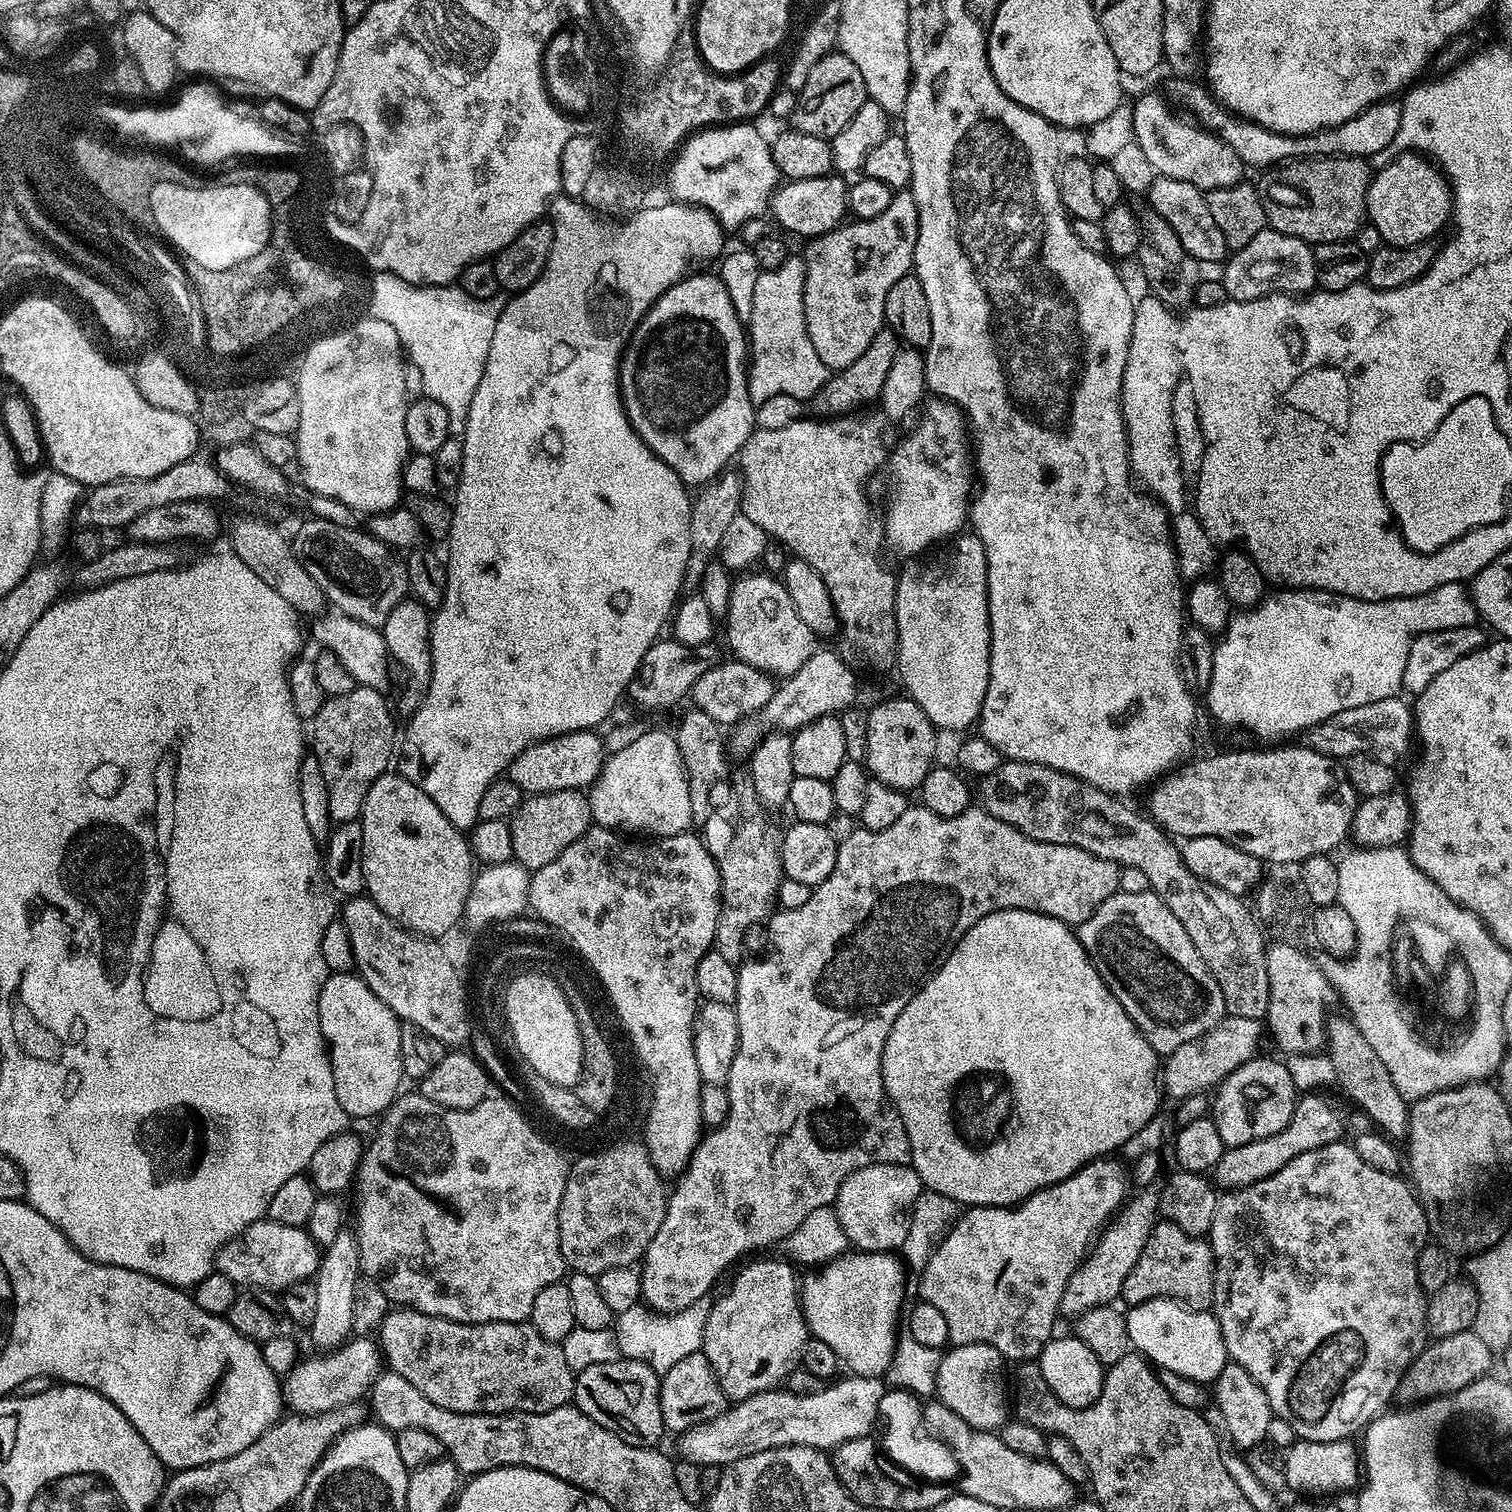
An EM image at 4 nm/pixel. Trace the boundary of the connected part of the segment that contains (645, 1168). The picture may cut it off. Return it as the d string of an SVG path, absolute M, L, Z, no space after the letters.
M628 1140L625 1144L612 1144L609 1148L602 1149L601 1152L592 1152L589 1156L580 1156L576 1161L571 1161L566 1186L562 1190L562 1202L558 1206L558 1238L560 1239L560 1249L565 1265L572 1272L581 1272L597 1277L606 1270L614 1270L618 1266L631 1268L637 1262L643 1261L645 1250L650 1246L654 1234L658 1234L658 1226L662 1226L662 1218L668 1212L668 1196L666 1195L666 1188L664 1192L664 1184L666 1184L665 1177L656 1171L651 1158L648 1157L648 1148L643 1142L636 1141L635 1144L634 1141Z

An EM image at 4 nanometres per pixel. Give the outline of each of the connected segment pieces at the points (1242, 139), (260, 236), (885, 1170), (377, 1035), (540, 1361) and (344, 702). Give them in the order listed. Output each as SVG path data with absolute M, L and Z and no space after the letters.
M1172 78L1168 84L1166 96L1169 101L1181 100L1192 111L1191 119L1208 132L1213 132L1222 142L1226 142L1238 154L1238 158L1249 169L1267 170L1277 167L1289 160L1314 160L1317 156L1359 156L1370 158L1378 154L1378 150L1386 150L1390 142L1394 142L1394 134L1398 134L1400 121L1400 104L1395 99L1380 100L1362 110L1354 118L1342 122L1333 128L1318 130L1301 136L1278 134L1274 130L1266 130L1252 120L1228 111L1207 87L1192 84L1188 78Z
M225 182L209 183L196 189L180 186L157 185L152 192L152 203L156 206L157 229L176 248L184 251L187 258L209 267L210 270L226 270L228 267L238 267L247 259L262 251L268 241L272 229L272 214L266 199L261 192L249 184L234 184Z
M872 1163L848 1175L832 1207L848 1241L861 1252L896 1252L909 1236L912 1210L924 1191L916 1169L909 1164Z
M334 972L320 991L318 1022L328 1046L328 1056L332 1059L334 1094L338 1094L342 1110L353 1121L368 1120L387 1112L401 1091L400 1080L405 1079L400 1053L400 1017L378 998L378 994L374 994L374 990L370 990L360 975Z
M393 1307L380 1323L378 1343L387 1367L402 1374L422 1398L430 1398L442 1410L462 1414L502 1416L506 1412L542 1414L565 1407L576 1391L576 1377L566 1366L566 1354L557 1341L542 1338L531 1322L511 1324L459 1324L446 1318L422 1314L413 1308Z
M356 687L354 690L350 690L350 694L342 694L341 696L329 696L324 701L322 710L318 710L318 714L310 721L310 752L318 758L318 766L322 766L322 774L326 778L326 790L330 793L330 814L332 815L333 821L336 824L350 824L359 821L360 812L364 808L366 802L366 794L370 794L370 786L374 786L374 782L383 772L389 771L391 762L394 760L394 749L398 744L398 728L392 725L392 716L394 717L393 709L384 701L385 693L378 688L362 688Z

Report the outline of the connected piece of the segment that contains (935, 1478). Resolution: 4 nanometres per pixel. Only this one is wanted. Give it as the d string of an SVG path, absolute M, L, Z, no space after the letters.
M892 1388L891 1390L885 1391L884 1397L881 1400L878 1420L882 1426L884 1423L884 1444L882 1440L882 1448L883 1451L884 1448L888 1451L885 1452L887 1459L901 1466L913 1466L912 1464L918 1463L924 1456L924 1460L928 1465L924 1468L923 1479L928 1482L952 1482L961 1475L960 1463L956 1461L956 1455L945 1444L940 1443L939 1440L925 1439L926 1433L922 1427L924 1422L924 1409L922 1407L921 1397L917 1396L916 1393L908 1392L904 1388Z

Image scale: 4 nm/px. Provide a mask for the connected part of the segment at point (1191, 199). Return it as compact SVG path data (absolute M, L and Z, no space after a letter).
M1157 175L1155 179L1148 188L1147 207L1166 218L1170 226L1174 226L1174 234L1178 234L1182 246L1186 246L1186 254L1200 261L1201 265L1219 265L1229 255L1230 249L1226 238L1222 238L1222 230L1218 230L1213 216L1210 215L1205 189L1169 176Z

